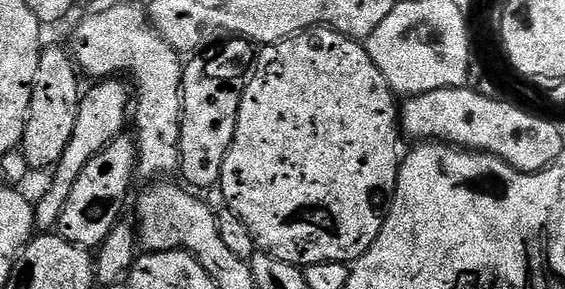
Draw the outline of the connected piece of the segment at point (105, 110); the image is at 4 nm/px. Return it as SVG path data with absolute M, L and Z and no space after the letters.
M109 77L93 82L92 88L85 90L80 96L78 105L78 122L74 124L74 137L70 137L70 145L66 145L66 153L57 161L54 170L51 172L52 184L48 192L34 203L36 213L36 225L41 232L48 233L59 224L62 217L62 209L66 205L66 197L70 197L70 189L74 189L74 181L78 181L78 173L86 169L86 165L110 141L114 141L119 135L125 134L127 125L130 123L130 104L134 95L129 84L120 77Z

